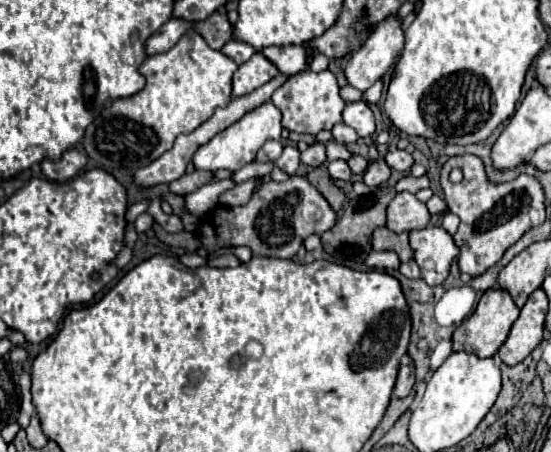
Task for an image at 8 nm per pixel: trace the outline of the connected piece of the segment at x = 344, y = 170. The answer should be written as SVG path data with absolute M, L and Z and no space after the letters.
M330 161L328 171L330 171L330 177L334 177L334 179L342 179L342 181L352 179L352 171L346 161Z

